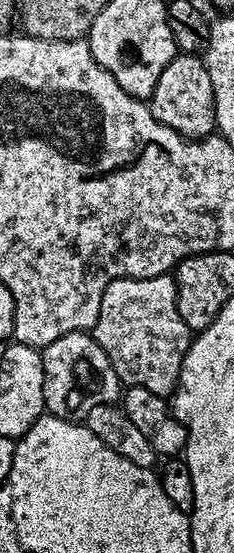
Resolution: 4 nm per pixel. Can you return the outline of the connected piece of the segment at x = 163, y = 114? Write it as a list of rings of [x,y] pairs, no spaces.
[[[175,54],[173,60],[160,72],[160,80],[156,80],[156,88],[150,93],[148,105],[152,116],[160,120],[168,128],[172,128],[176,133],[182,135],[187,140],[197,140],[199,138],[209,138],[216,130],[216,100],[212,92],[212,76],[208,76],[208,68],[205,61],[196,54]]]

